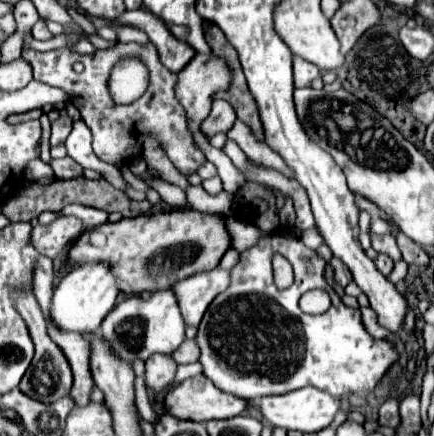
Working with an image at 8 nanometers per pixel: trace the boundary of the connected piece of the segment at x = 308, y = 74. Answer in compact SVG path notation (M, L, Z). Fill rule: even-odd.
M299 56L293 58L293 78L295 78L295 88L309 86L311 80L315 80L317 76L321 76L321 70L319 70L315 64L311 64L311 62L307 62L307 60L299 58Z

